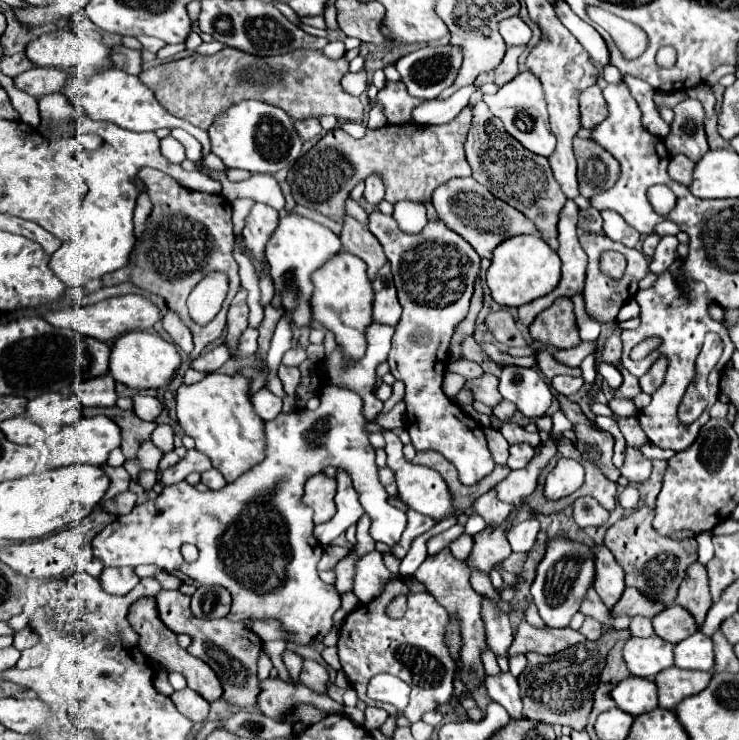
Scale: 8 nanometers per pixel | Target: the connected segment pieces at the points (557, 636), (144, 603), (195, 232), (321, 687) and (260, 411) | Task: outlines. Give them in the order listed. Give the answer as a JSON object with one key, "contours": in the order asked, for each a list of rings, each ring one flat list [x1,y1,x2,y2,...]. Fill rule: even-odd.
{"contours":[[[523,622,519,624,517,636,509,648,509,656,515,654,529,654,529,652,539,652,539,654,557,654,561,650,567,650,569,646,583,642,585,638,571,630,571,628,533,628,531,624]],[[141,598,137,604,133,604,131,610,129,610,129,622,131,622,133,630,137,630,137,634,141,636,141,650,143,650,149,658,153,658,153,660,165,664,169,672,179,672,179,674,183,674,183,676,187,678,187,686,189,686,191,690,195,690,197,694,201,694,207,702,213,702,213,700,221,698,221,694,223,694,221,682,219,682,219,678,215,676,215,672,211,670,211,666,207,666,201,658,191,656,187,650,183,650,183,648,177,644,177,634,171,632,171,630,161,622,157,604,155,604,153,598]],[[141,168,139,178,147,186,149,198,153,202,153,210,147,218,147,230,143,232,141,242,131,254,133,262,117,272,105,274,101,282,103,286,131,282,141,290,161,296,167,308,175,312,183,320,183,324,191,330,193,342,195,342,191,358,199,358,201,350,207,344,215,342,225,334,223,330,227,326,227,308,239,290,239,264,235,262,235,256,233,256,235,234,233,234,233,222,231,222,231,204,219,194,193,192,189,188,183,188,181,184,177,184,175,178,155,168],[211,272,227,274,229,292,223,302,223,310,207,326,199,326,189,318,185,300,189,292,201,282,201,278,205,278]],[[305,660,303,662,303,668,301,668,301,674,299,674,299,680,301,684,305,684,307,688,315,690,315,692,327,692,325,688,325,682,327,682,327,670,315,662,315,660]],[[265,388,255,392,251,396,251,402,253,402,253,408,261,420,273,420,281,412,281,404,283,404,281,398,277,398,275,394,271,394]]]}

